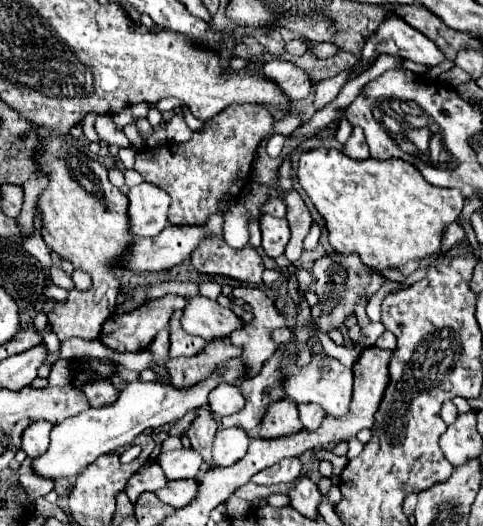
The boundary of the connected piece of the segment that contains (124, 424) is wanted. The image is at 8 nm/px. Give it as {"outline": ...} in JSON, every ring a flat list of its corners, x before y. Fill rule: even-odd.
{"outline":[[232,358,226,364,226,370,222,376,212,376,210,380,204,380,202,384,196,384,188,390,174,390,172,386,162,386,158,382,130,382,126,388,122,388,122,394,116,404,104,406,104,408,92,408,78,416,70,416,70,420,64,420,62,424,56,424,52,428,52,442,46,454,32,460,34,474,50,480,58,478,70,478,78,476,84,468,88,468,96,458,114,452,114,448,130,446,138,434,142,434,148,428,160,428,164,424,172,424,174,420,182,418,188,410,202,406,208,402,208,394,212,388,216,388,220,382,226,384,238,384,236,378,242,374,242,362,238,358]]}

